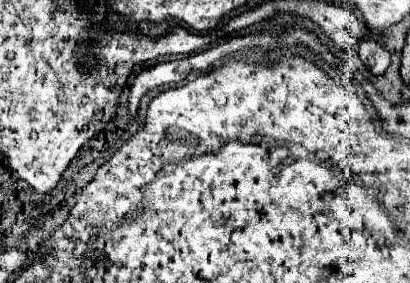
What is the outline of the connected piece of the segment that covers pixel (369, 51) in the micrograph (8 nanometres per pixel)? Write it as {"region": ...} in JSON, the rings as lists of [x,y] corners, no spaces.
{"region":[[[364,38],[360,42],[360,60],[374,76],[382,76],[390,66],[390,52],[376,40]]]}

